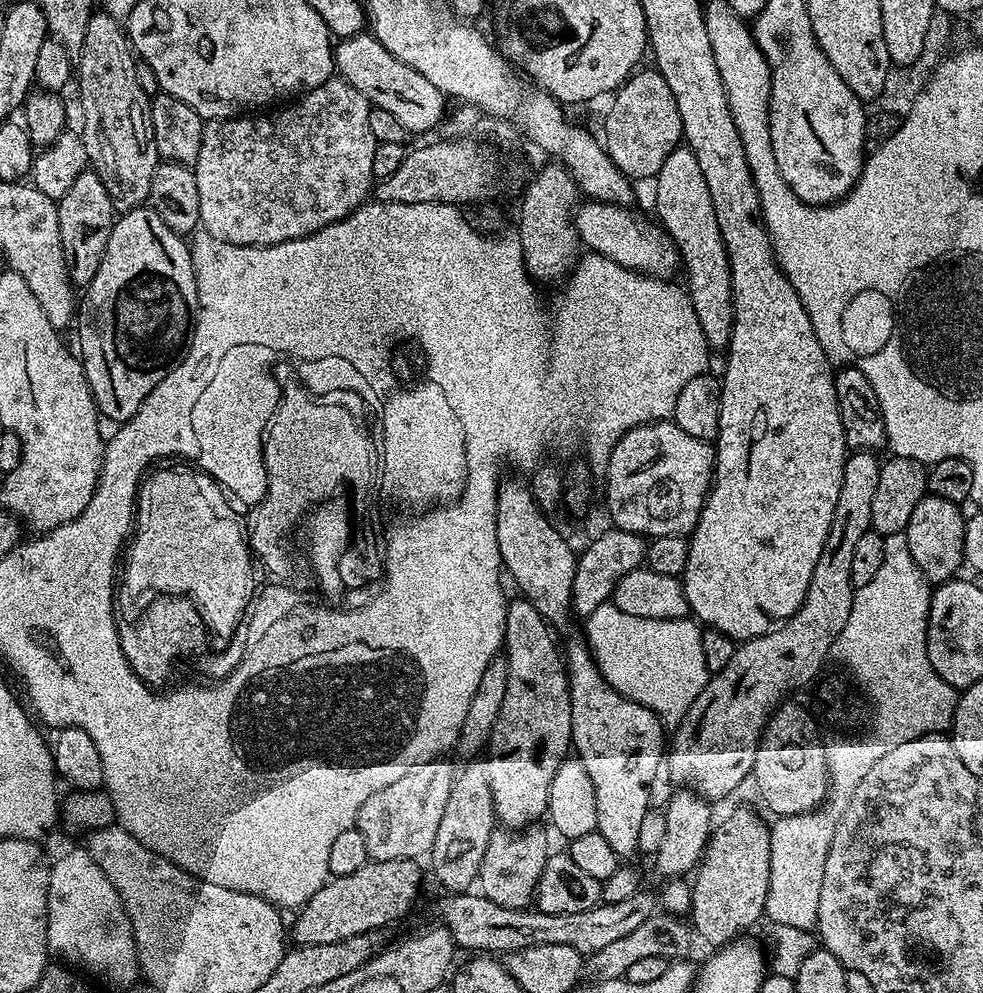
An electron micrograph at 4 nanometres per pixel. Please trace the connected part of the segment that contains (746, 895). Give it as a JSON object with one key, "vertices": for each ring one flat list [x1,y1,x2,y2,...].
{"vertices":[[740,808,733,816,724,820,724,825,713,827,712,834,708,838,708,844,704,848,704,854,700,857,698,867,695,869,692,886,692,911,690,924,696,932,712,944,713,949,723,948,732,941,741,939,747,928,755,926,765,915,764,907,767,902,768,887,770,886,770,828,756,812,748,808]]}

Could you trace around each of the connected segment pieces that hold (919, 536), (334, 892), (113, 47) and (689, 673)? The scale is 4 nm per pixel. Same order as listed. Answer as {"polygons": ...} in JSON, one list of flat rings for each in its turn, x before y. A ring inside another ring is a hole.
{"polygons":[[[925,494,922,502,914,506,914,514,908,516,904,529,906,542,910,546,910,555,918,564,918,570,928,579,929,585,943,584,945,580,953,579,956,572,964,564,964,525,965,513,961,505,950,502,946,498,938,498]],[[373,860,362,866,362,870,354,870,354,874,332,876,327,884,318,890,295,913,296,921,291,921,290,936,297,945,321,944,322,942,338,942,342,938,354,938,354,934,379,931,384,925,400,919,420,896,420,867,414,860]],[[93,11,90,26,86,26,86,38,80,47,80,55,74,64,74,80,80,83,80,112,84,115,82,135,91,171,102,178,102,186,106,186,113,209,120,214,148,204,150,182,154,178,156,165,161,163,150,122,152,101,142,94,142,77,136,73,136,64,137,57,129,45,121,21,106,11]],[[613,602,586,618,592,656,606,682,618,694,651,710,668,726,684,719,709,678,702,654,701,625,695,619,655,620,624,614],[592,635,592,636,591,636]]]}

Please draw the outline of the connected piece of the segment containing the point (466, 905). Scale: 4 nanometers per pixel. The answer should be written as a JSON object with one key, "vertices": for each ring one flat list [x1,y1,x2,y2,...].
{"vertices":[[647,890,635,892,623,902,595,904,590,910,582,910,578,914,546,914,531,907,510,909,509,906,500,906,479,894,450,894,446,898,444,905,440,908,439,923,452,935,452,943,457,949,469,948,469,953,472,954,500,954,496,952,507,954,526,950,526,946,571,946,572,949,578,950,581,956,587,958,593,956,598,950,604,949,617,938,623,938,625,934,638,930,638,926,642,926,642,922,649,920,658,908,657,897,653,893,651,896]]}

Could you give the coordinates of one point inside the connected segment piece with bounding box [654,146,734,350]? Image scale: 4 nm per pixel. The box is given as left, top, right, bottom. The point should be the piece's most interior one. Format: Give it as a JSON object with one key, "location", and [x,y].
{"location":[684,208]}

